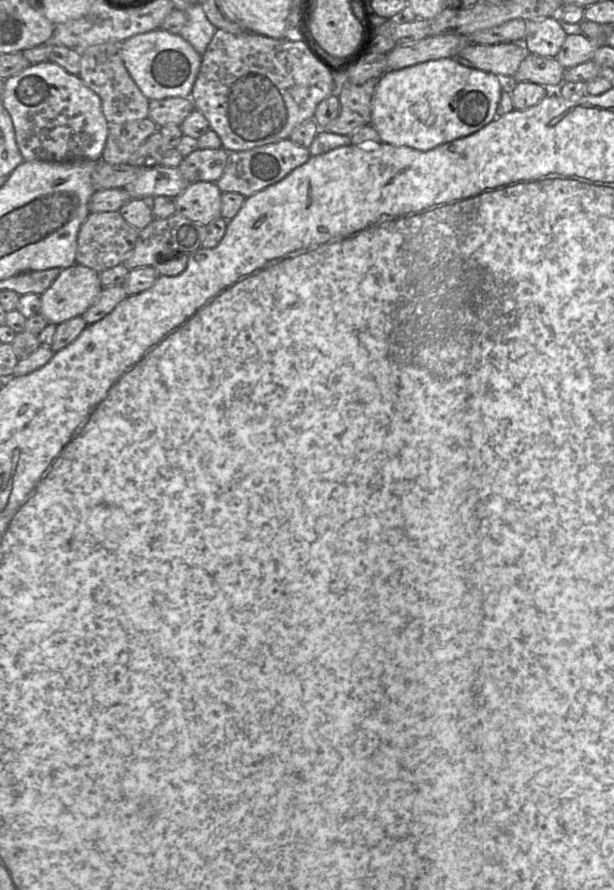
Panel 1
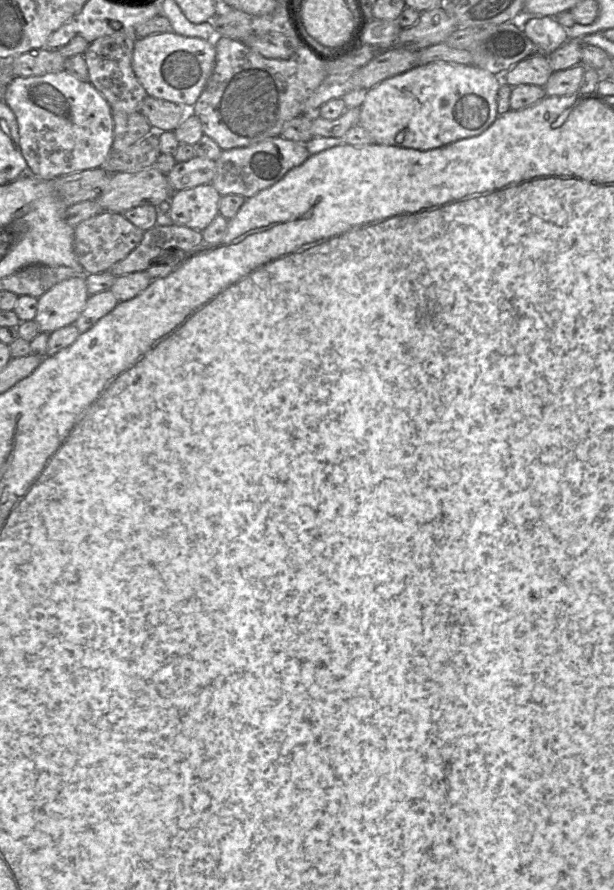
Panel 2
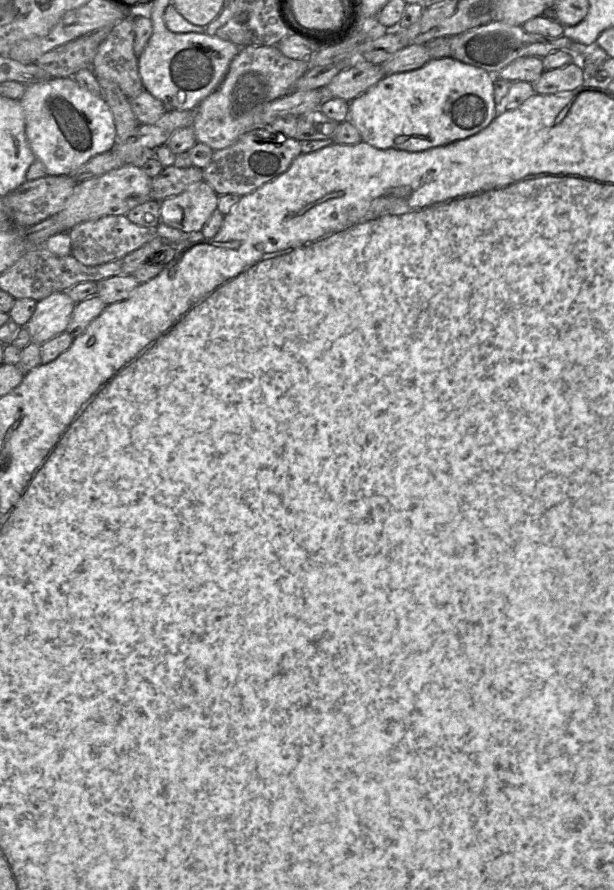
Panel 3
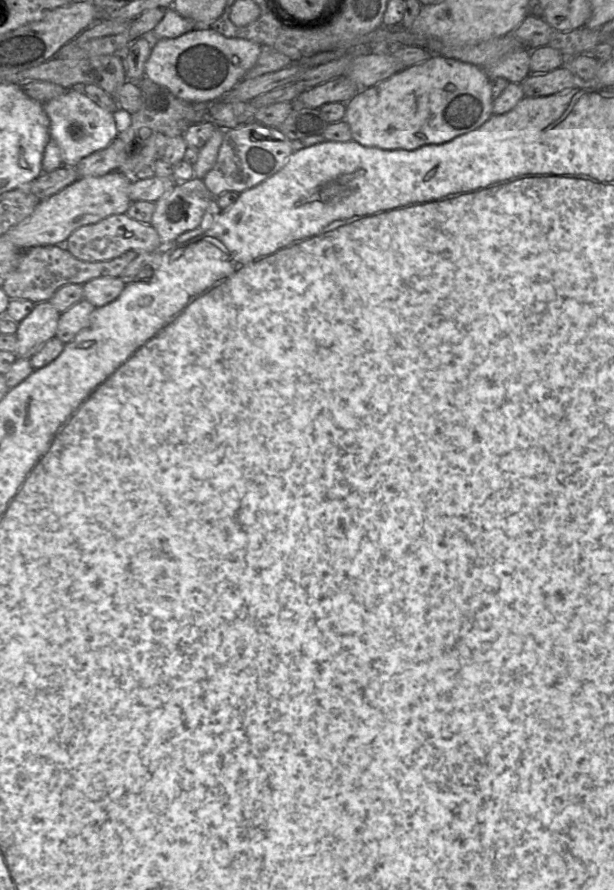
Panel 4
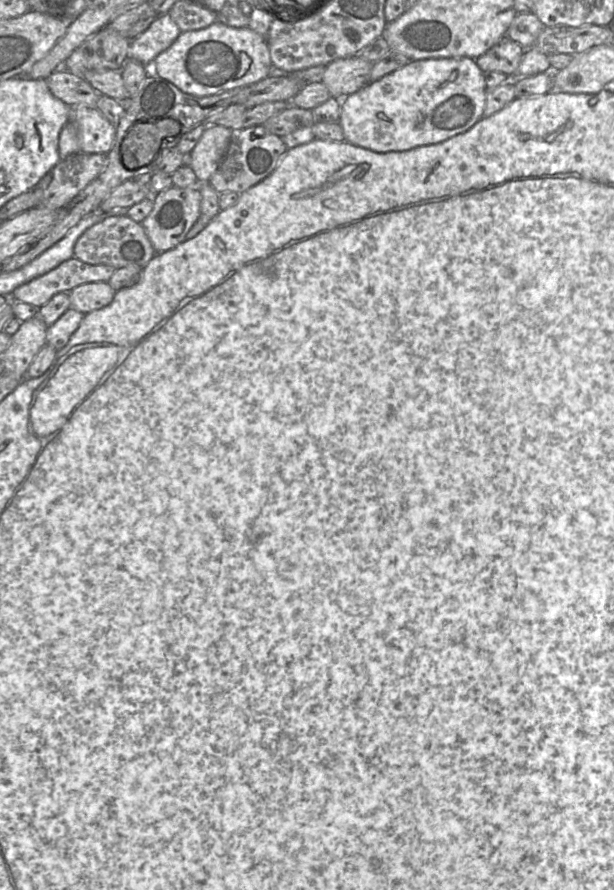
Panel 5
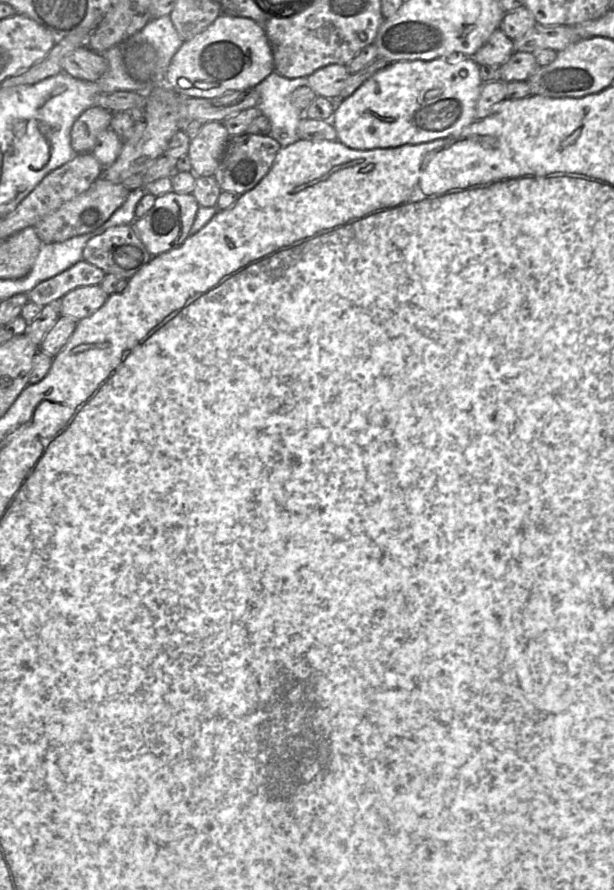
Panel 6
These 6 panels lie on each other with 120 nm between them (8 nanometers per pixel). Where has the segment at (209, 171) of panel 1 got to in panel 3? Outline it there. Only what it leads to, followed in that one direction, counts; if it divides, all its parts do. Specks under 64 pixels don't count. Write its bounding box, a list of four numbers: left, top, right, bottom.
[151,165,203,202]

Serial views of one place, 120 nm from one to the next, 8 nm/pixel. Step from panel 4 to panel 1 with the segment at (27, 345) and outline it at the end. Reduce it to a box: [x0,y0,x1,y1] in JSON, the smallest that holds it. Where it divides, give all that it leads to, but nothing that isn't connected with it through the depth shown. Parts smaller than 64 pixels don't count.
[40,263,102,325]

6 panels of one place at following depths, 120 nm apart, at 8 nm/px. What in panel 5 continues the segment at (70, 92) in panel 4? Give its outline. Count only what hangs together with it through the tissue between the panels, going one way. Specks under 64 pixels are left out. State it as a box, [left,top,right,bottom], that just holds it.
[70,106,116,154]

